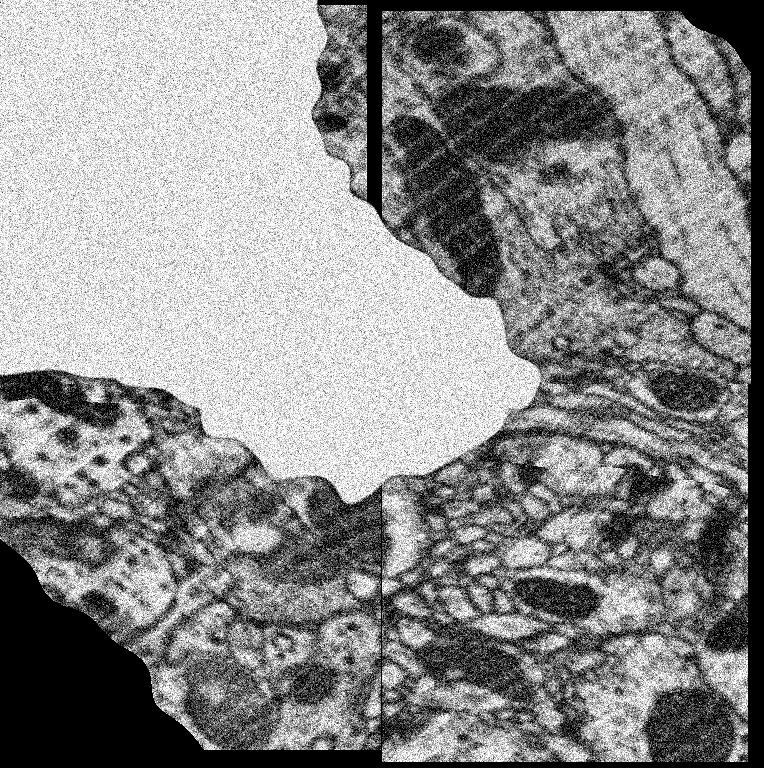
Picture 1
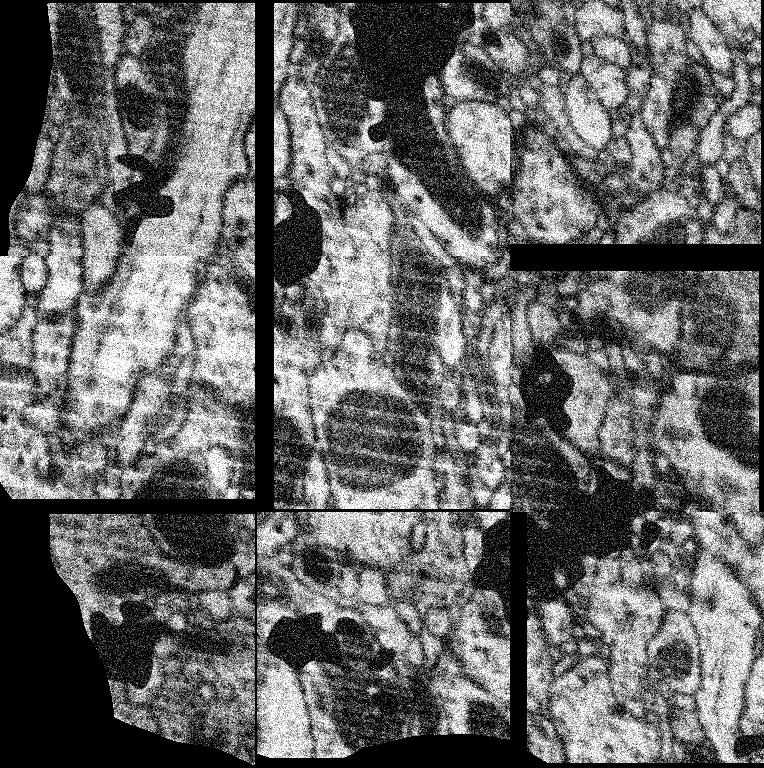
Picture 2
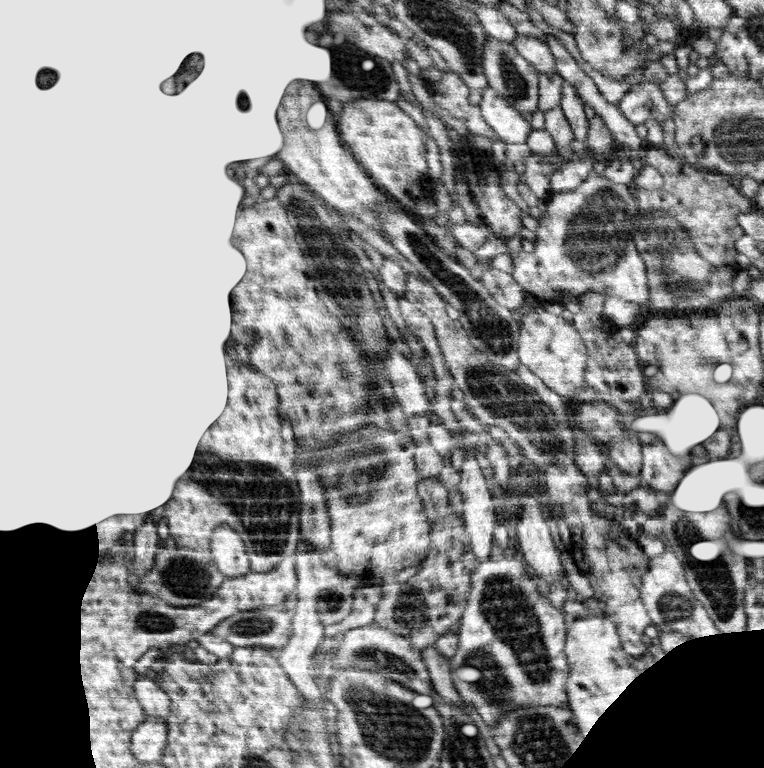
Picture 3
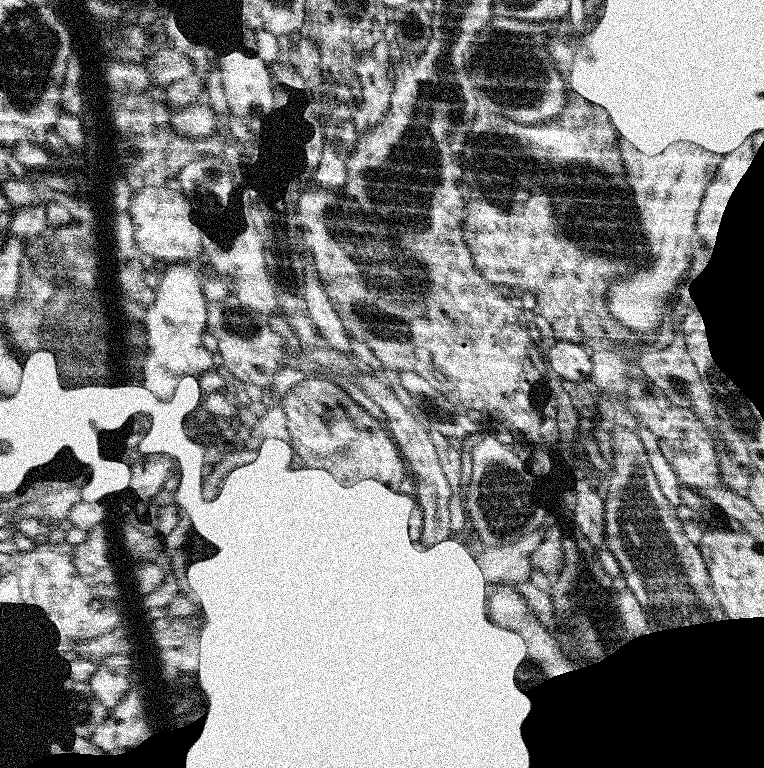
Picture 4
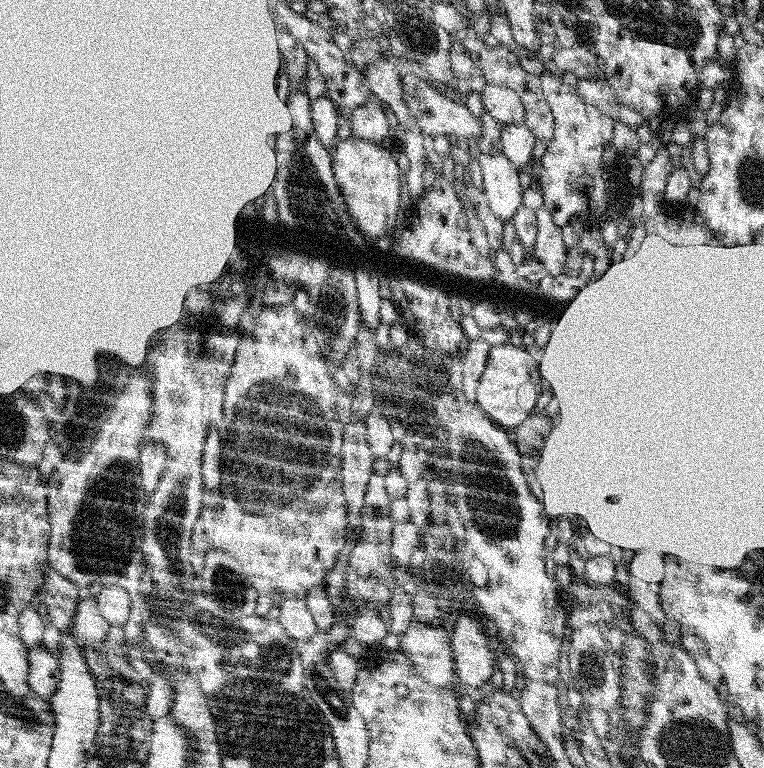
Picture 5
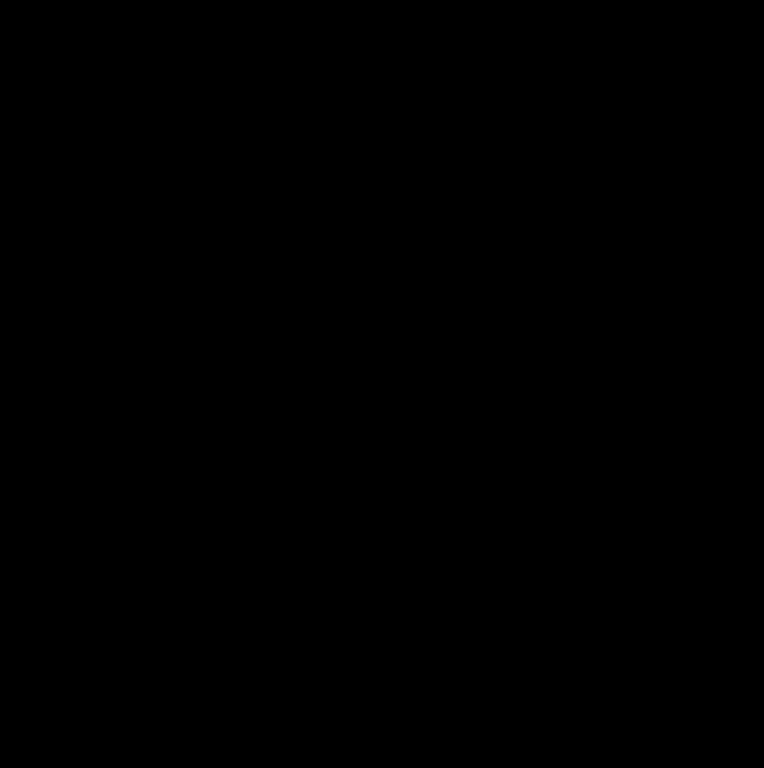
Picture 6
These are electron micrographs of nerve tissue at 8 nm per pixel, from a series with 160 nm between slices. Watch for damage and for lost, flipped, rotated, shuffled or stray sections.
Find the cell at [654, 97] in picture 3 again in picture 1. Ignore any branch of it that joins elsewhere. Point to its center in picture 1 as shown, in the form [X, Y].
[416, 636]

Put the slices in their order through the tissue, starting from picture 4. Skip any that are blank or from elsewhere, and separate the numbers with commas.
4, 1, 3, 2, 5

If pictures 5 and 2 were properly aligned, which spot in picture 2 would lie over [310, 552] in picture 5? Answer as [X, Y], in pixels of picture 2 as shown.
[394, 528]

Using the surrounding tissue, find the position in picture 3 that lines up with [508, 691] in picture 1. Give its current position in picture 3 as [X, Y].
[593, 12]

